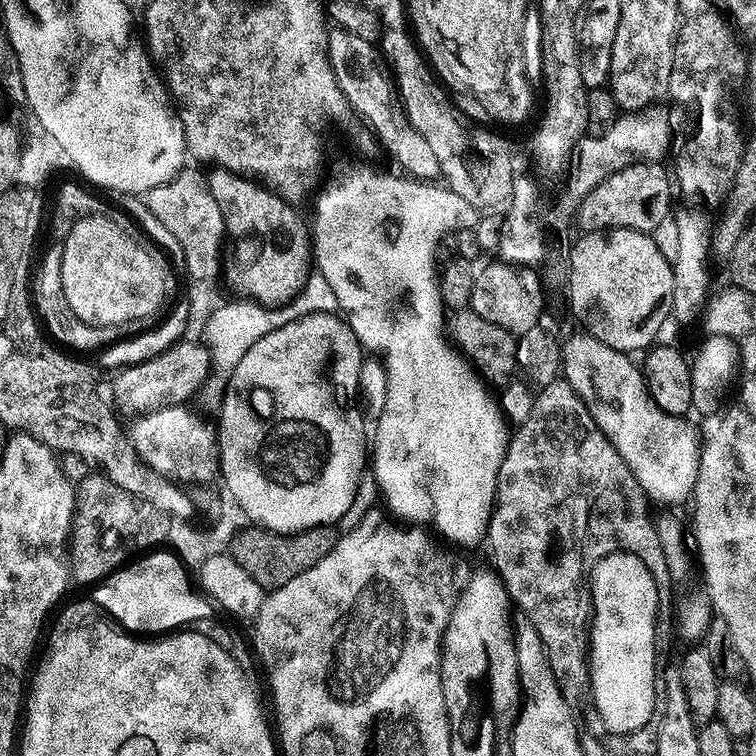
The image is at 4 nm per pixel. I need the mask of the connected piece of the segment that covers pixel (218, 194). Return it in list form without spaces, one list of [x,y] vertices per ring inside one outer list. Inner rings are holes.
[[[213,167],[211,171],[207,173],[206,179],[208,181],[208,189],[210,194],[214,194],[214,202],[218,202],[218,206],[222,210],[224,215],[224,226],[229,237],[232,236],[236,239],[236,245],[232,248],[232,273],[229,274],[228,280],[237,288],[241,297],[249,300],[255,300],[257,304],[263,304],[265,306],[273,306],[272,304],[284,304],[287,300],[292,300],[300,291],[304,288],[304,283],[308,280],[308,268],[310,272],[310,265],[313,263],[314,257],[312,254],[312,237],[310,235],[309,225],[302,217],[296,213],[297,209],[293,205],[289,204],[288,201],[281,198],[276,191],[272,188],[265,186],[263,183],[257,182],[255,179],[247,176],[241,176],[238,172],[231,172],[225,168]]]

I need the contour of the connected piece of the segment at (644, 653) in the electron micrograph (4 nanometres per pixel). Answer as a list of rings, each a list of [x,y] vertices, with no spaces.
[[[611,552],[609,556],[604,556],[600,560],[595,561],[590,568],[590,623],[589,629],[589,659],[588,659],[588,677],[589,677],[589,693],[590,700],[593,700],[596,712],[606,728],[604,729],[609,735],[630,734],[638,730],[645,729],[655,717],[658,706],[658,672],[656,676],[656,665],[658,659],[656,657],[653,634],[655,628],[655,620],[658,613],[656,607],[662,600],[662,594],[656,589],[654,578],[650,574],[650,570],[646,570],[646,562],[642,562],[642,558],[638,558],[629,552]]]

